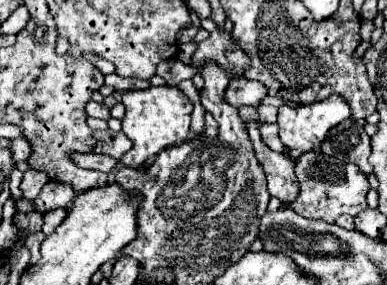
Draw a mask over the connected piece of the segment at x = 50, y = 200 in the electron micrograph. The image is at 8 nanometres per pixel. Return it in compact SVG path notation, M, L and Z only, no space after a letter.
M50 180L42 192L38 194L38 198L34 200L34 208L38 212L48 212L52 208L70 208L70 202L74 200L74 188L70 184L62 184L62 182L54 182Z

